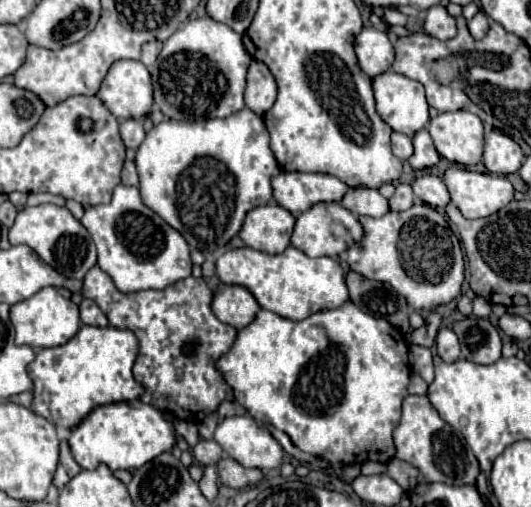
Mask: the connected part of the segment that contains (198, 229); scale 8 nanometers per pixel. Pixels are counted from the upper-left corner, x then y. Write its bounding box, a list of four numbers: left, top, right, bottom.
[137,108,279,254]

